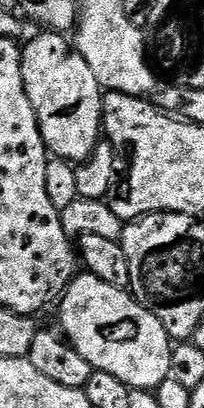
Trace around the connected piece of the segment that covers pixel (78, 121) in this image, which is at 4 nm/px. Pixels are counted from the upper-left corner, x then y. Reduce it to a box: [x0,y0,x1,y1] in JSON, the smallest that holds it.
[20,32,102,164]

